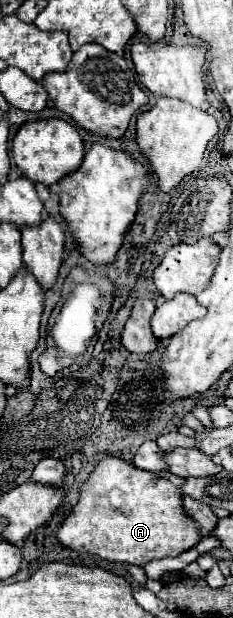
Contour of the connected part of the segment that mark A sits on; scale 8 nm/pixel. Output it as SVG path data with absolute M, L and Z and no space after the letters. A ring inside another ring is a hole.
M108 457L108 459L100 461L100 465L92 471L88 483L84 485L84 489L80 493L78 505L68 515L68 519L62 523L62 527L58 531L58 539L66 547L80 551L80 553L98 555L100 559L106 559L106 561L118 561L118 563L130 563L130 565L144 567L152 559L178 557L180 553L194 547L202 539L202 535L198 533L198 523L192 517L190 519L186 517L186 511L182 505L182 495L168 479L162 479L150 471L142 471L122 459ZM112 493L122 493L122 497L128 497L128 511L112 507L112 501L110 501Z

